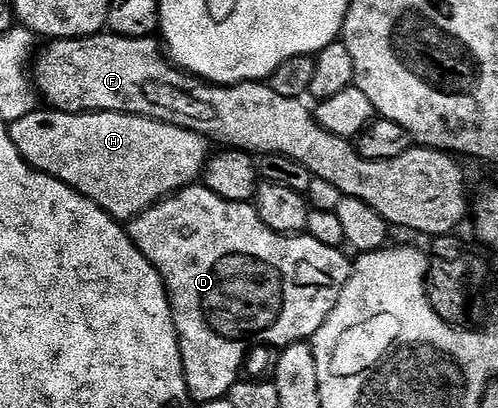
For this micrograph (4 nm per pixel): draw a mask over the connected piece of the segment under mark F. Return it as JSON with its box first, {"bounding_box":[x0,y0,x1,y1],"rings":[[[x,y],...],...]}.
{"bounding_box":[32,34,472,238],"rings":[[[99,34],[97,36],[82,36],[79,40],[50,40],[49,43],[47,43],[47,48],[37,53],[36,59],[33,61],[32,64],[32,79],[34,81],[35,89],[41,97],[43,101],[46,100],[51,109],[56,112],[127,112],[128,114],[132,114],[133,116],[147,116],[148,118],[152,118],[153,120],[159,120],[160,122],[168,122],[172,126],[180,126],[184,130],[192,130],[196,134],[200,134],[201,136],[206,137],[207,141],[215,142],[214,140],[219,140],[220,143],[222,143],[222,146],[225,146],[227,149],[230,150],[237,150],[239,152],[248,152],[251,154],[257,154],[259,157],[263,156],[283,156],[284,158],[292,158],[296,162],[300,162],[300,166],[304,166],[309,172],[314,175],[314,178],[316,179],[323,179],[324,182],[330,182],[332,186],[336,188],[339,192],[341,192],[342,196],[351,196],[352,198],[360,198],[360,202],[368,202],[368,206],[372,206],[372,210],[376,210],[376,214],[380,214],[380,218],[384,218],[387,222],[387,224],[393,226],[395,229],[398,228],[407,228],[410,232],[423,232],[424,235],[430,236],[429,238],[437,238],[439,236],[449,236],[451,233],[453,233],[455,230],[454,228],[458,228],[462,224],[462,219],[467,219],[468,216],[468,209],[471,207],[472,204],[472,196],[470,200],[470,196],[468,193],[466,193],[466,172],[464,169],[461,168],[459,161],[455,159],[453,155],[449,152],[438,152],[435,148],[424,148],[421,146],[412,146],[410,147],[404,154],[400,154],[400,158],[384,158],[383,160],[369,160],[368,158],[364,158],[361,156],[360,153],[358,153],[357,147],[351,141],[345,140],[344,138],[340,138],[336,134],[332,134],[328,130],[324,130],[324,126],[320,126],[314,118],[313,111],[308,107],[305,108],[305,103],[303,103],[302,100],[293,100],[292,98],[283,98],[280,94],[276,94],[276,90],[272,90],[269,86],[269,83],[266,82],[251,82],[248,84],[228,84],[228,85],[220,85],[220,84],[209,84],[207,80],[201,80],[199,76],[191,76],[190,73],[182,71],[181,68],[178,67],[177,64],[173,63],[169,56],[166,55],[163,45],[159,43],[157,39],[151,38],[149,36],[145,36],[144,38],[124,38],[123,36],[115,36],[113,34]]]}

